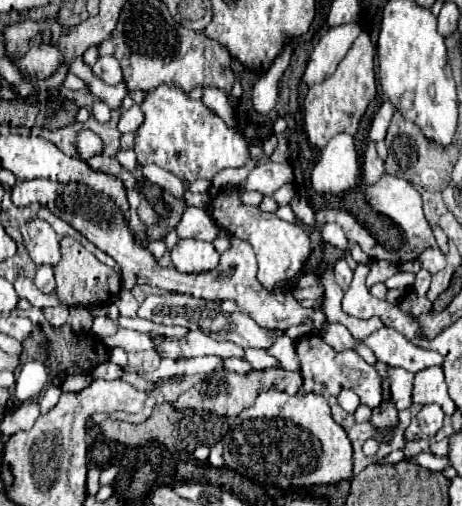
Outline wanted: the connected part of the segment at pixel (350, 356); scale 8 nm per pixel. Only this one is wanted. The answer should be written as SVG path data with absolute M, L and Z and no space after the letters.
M306 334L306 338L298 338L296 340L296 354L300 360L300 372L304 378L312 378L314 382L320 382L326 386L328 394L338 396L344 388L354 390L360 396L360 402L366 404L368 408L376 408L382 400L382 380L376 372L374 366L366 364L356 350L342 350L336 352L334 348L330 348L320 336L316 334Z

